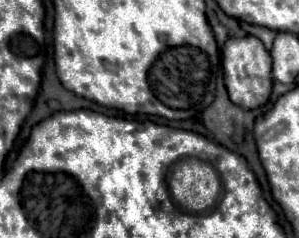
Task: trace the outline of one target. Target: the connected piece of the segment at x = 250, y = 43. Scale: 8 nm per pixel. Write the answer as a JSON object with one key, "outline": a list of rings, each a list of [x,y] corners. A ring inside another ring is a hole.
{"outline":[[[253,35],[231,37],[223,47],[223,71],[225,71],[225,87],[235,105],[243,109],[257,109],[269,101],[273,87],[271,55],[257,37]]]}

